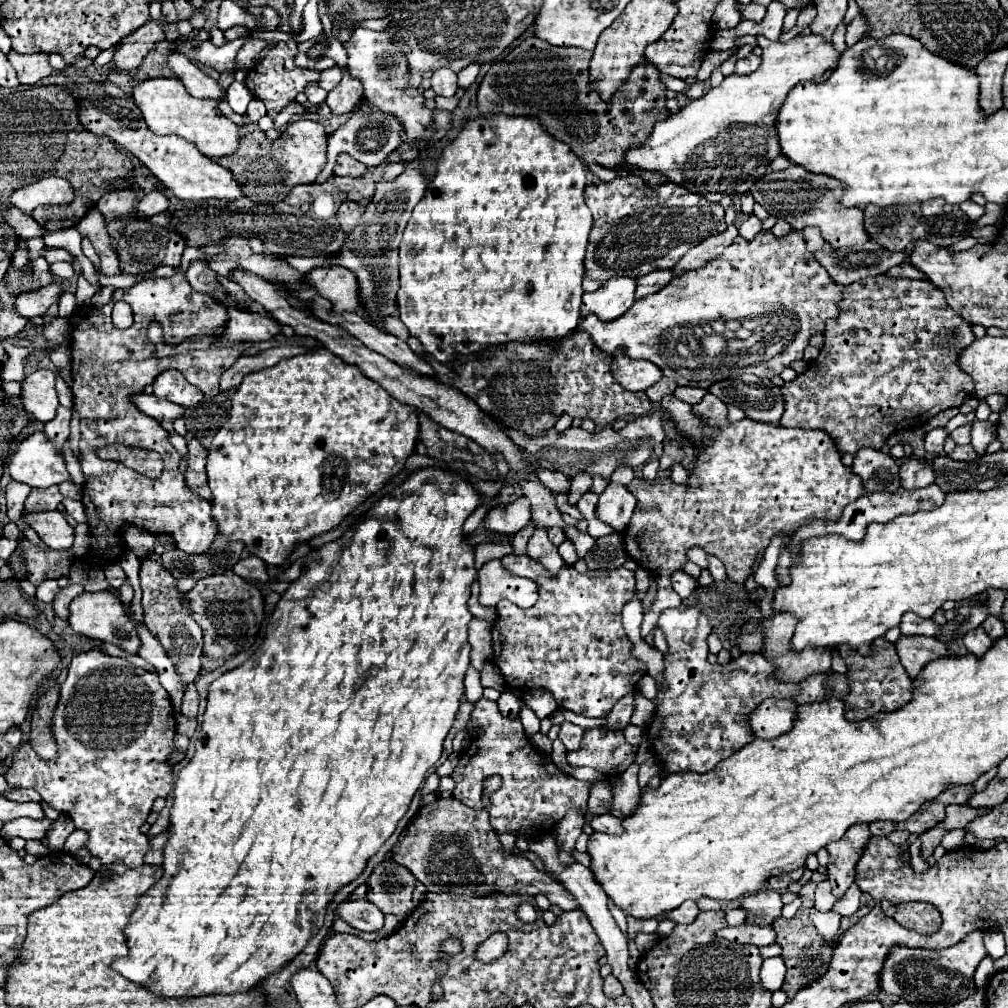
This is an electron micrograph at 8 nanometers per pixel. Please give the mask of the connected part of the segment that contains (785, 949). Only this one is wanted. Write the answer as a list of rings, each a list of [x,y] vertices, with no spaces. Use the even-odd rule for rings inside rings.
[[[810,880],[810,882],[806,882],[802,886],[802,890],[800,890],[802,908],[798,910],[798,914],[794,918],[786,920],[786,918],[780,916],[780,918],[774,920],[774,930],[778,934],[776,942],[782,946],[782,958],[786,960],[786,966],[788,966],[786,980],[784,980],[784,986],[782,986],[782,990],[788,994],[788,998],[792,998],[802,986],[808,986],[810,982],[814,982],[814,978],[820,978],[824,974],[824,970],[826,970],[826,966],[830,962],[830,954],[832,954],[832,944],[822,942],[809,917],[808,908],[814,904],[814,892],[810,892],[810,886],[816,886],[816,884]],[[817,959],[820,960],[820,963],[816,963]],[[812,968],[817,968],[820,971],[806,972],[806,970],[812,970]]]

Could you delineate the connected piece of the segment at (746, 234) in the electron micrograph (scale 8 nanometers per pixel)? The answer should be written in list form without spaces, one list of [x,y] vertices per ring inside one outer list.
[[[750,214],[750,216],[740,224],[740,236],[742,236],[744,240],[754,238],[760,230],[762,230],[762,220],[758,220],[754,214]]]

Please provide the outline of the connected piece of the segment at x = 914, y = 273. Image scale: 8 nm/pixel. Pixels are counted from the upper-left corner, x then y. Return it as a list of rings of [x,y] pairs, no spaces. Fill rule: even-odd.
[[[902,262],[900,266],[894,266],[890,272],[890,276],[902,276],[902,278],[918,278],[918,280],[926,280],[926,274],[922,276],[918,268],[914,268],[910,262]]]

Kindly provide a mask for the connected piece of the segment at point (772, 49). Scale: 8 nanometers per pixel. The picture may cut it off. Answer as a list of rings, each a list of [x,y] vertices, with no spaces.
[[[814,34],[806,38],[792,38],[790,42],[770,42],[762,38],[762,64],[756,72],[748,76],[726,76],[724,82],[718,88],[712,88],[706,96],[688,102],[678,114],[670,114],[666,120],[660,120],[654,124],[654,130],[646,144],[642,148],[630,148],[626,154],[626,164],[630,168],[642,168],[642,170],[658,170],[664,172],[666,178],[674,184],[686,186],[690,192],[696,192],[704,196],[710,202],[718,202],[724,196],[740,196],[744,194],[744,180],[756,180],[764,172],[768,172],[770,162],[780,154],[780,142],[776,134],[776,118],[782,102],[786,100],[788,92],[802,81],[826,80],[830,70],[836,66],[840,52],[832,48],[830,42],[824,38],[818,38]]]

